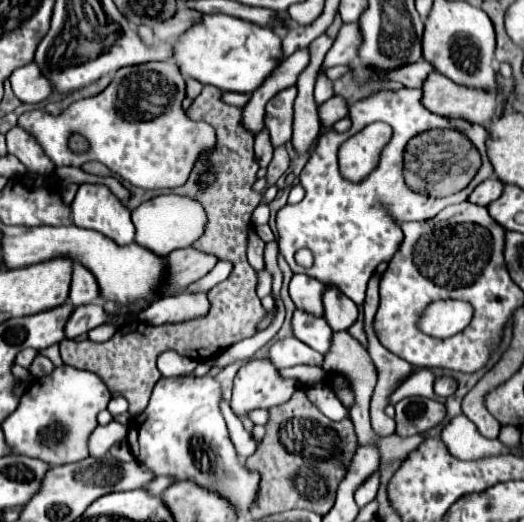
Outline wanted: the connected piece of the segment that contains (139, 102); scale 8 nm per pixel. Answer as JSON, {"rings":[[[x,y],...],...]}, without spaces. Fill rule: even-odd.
{"rings":[[[146,62],[136,66],[126,66],[118,70],[110,82],[110,86],[100,92],[98,96],[84,98],[78,102],[72,102],[62,114],[52,116],[44,110],[32,110],[24,112],[18,118],[18,126],[24,128],[28,134],[34,136],[34,140],[42,146],[44,154],[54,162],[54,166],[82,166],[84,162],[98,160],[106,164],[114,174],[122,176],[132,186],[148,188],[148,190],[160,190],[160,188],[178,188],[184,186],[188,180],[196,160],[204,152],[212,152],[216,146],[216,132],[206,122],[192,122],[186,118],[182,110],[184,100],[184,78],[178,74],[178,68],[172,66],[172,62]],[[72,134],[80,134],[88,140],[88,150],[78,154],[72,152],[68,146],[68,138]]]}

